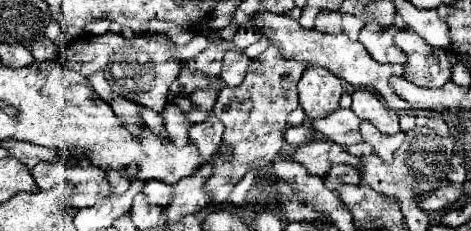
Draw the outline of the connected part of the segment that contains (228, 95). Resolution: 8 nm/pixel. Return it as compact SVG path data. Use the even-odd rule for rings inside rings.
M269 45L259 59L252 60L249 64L247 77L241 83L241 87L225 87L219 93L219 99L213 107L213 115L225 125L223 133L223 145L231 145L233 153L227 159L219 151L215 157L215 173L207 181L205 191L215 201L225 201L233 187L249 173L257 169L269 167L275 157L279 155L283 147L283 135L287 129L287 117L291 111L299 107L297 99L297 83L301 75L305 73L307 65L301 65L299 61L289 61L281 55L281 49L277 45Z

